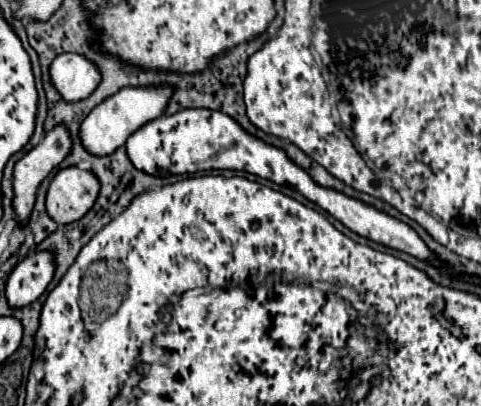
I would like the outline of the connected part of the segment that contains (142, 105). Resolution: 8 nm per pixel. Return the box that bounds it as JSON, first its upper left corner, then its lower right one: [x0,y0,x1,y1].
[79,88,169,156]

